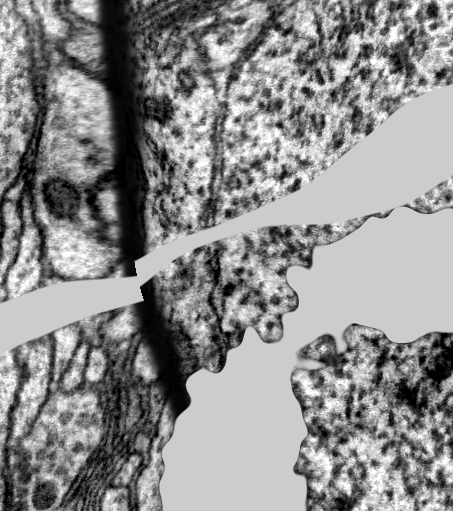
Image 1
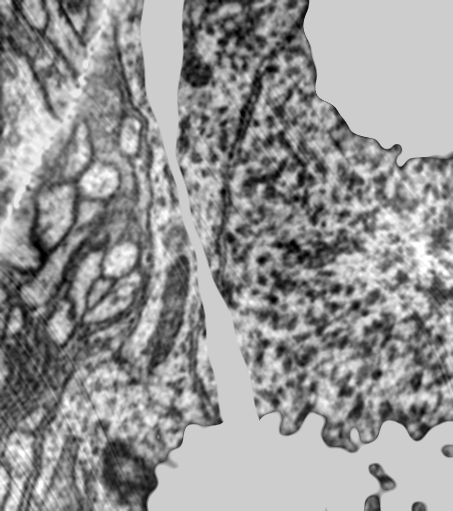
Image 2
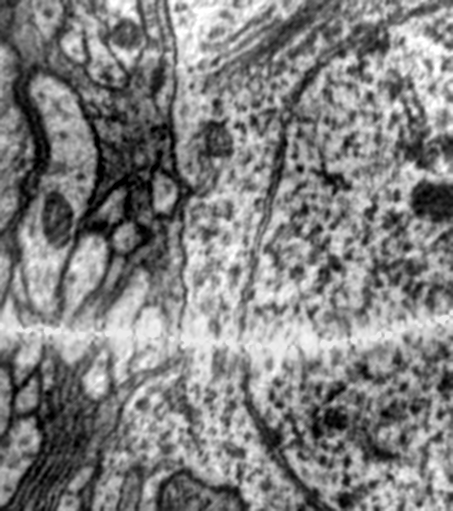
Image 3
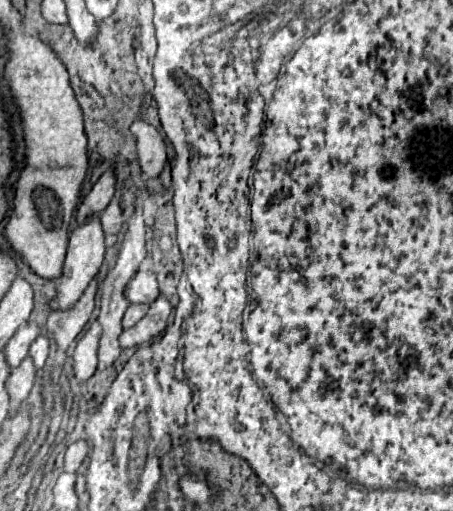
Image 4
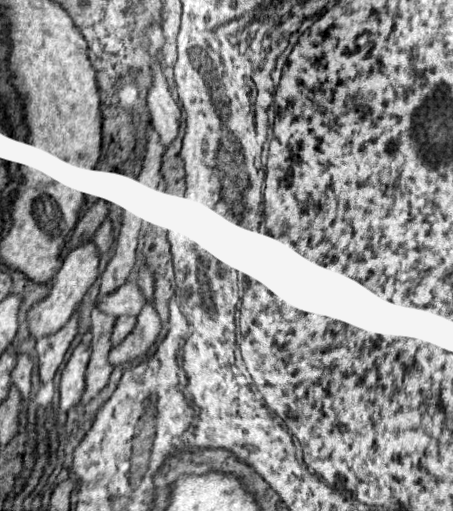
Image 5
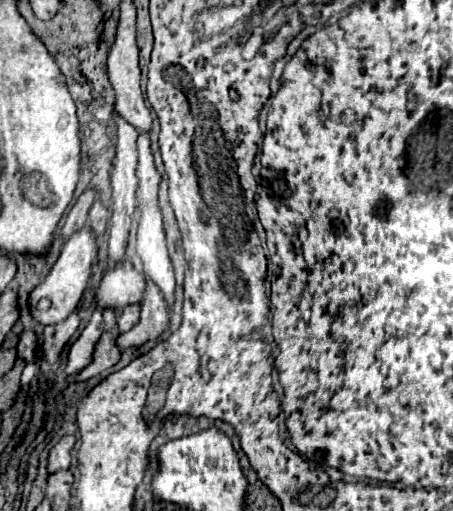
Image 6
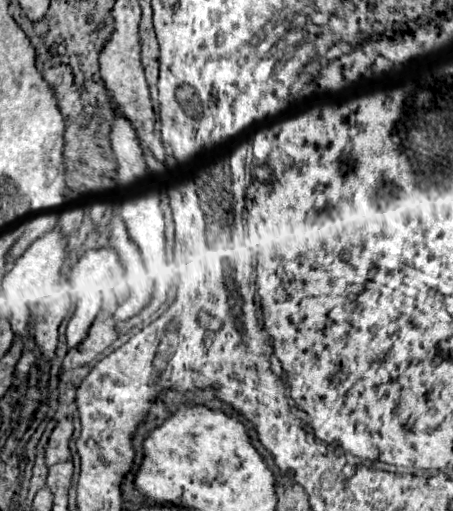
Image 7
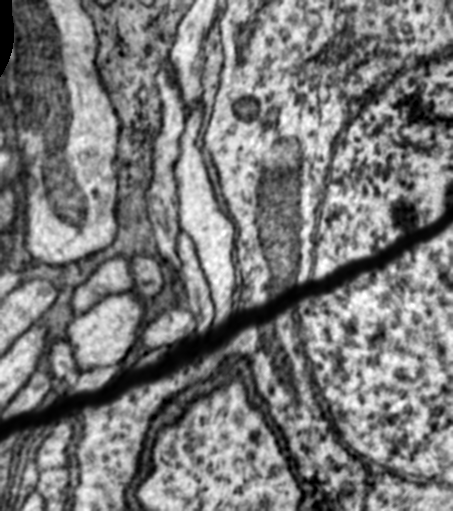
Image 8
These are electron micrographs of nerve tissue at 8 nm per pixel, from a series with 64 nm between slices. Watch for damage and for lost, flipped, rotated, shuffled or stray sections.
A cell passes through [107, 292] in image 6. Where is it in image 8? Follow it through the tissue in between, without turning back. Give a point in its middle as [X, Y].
[168, 329]

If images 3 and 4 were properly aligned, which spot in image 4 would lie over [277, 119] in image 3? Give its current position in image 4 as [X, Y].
[260, 90]

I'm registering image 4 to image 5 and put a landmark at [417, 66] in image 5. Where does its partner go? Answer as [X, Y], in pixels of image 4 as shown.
[415, 90]

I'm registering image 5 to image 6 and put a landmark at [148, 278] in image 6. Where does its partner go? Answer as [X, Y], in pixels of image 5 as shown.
[140, 293]

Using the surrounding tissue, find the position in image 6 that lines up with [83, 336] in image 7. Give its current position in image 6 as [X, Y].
[83, 357]

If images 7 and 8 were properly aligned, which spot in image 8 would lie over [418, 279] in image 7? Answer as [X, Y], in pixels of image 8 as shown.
[438, 311]

